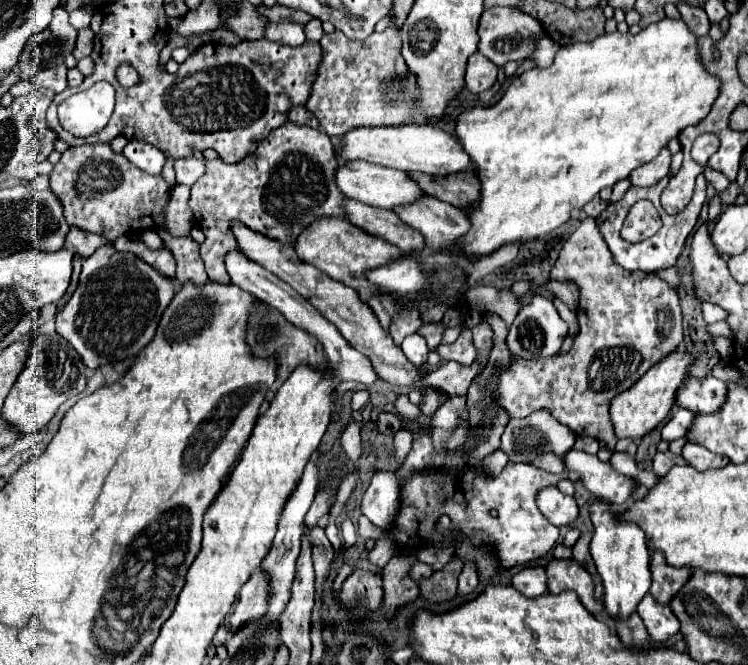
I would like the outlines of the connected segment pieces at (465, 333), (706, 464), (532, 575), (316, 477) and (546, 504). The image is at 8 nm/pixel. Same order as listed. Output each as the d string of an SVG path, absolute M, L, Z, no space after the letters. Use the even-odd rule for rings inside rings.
M462 328L460 336L458 336L458 340L454 344L450 344L450 346L438 346L436 352L440 352L440 356L444 360L456 360L456 362L466 364L466 366L472 364L472 360L478 354L476 346L472 344L472 332L470 332L470 328Z
M686 442L684 450L682 450L682 458L690 466L694 466L696 470L700 470L700 472L710 470L710 468L722 468L722 466L726 466L730 462L726 456L714 454L708 448L704 448L700 444L690 444L690 442Z
M534 566L534 568L524 568L518 574L514 574L512 578L512 586L522 592L528 598L536 598L546 594L546 574L542 566Z
M320 458L318 460L312 460L306 464L306 470L302 474L302 480L300 484L296 486L296 490L292 492L288 504L284 506L284 512L280 514L280 524L278 524L278 532L276 532L276 538L272 542L272 548L270 548L270 554L264 558L262 562L262 568L272 576L272 598L270 598L270 608L268 608L268 616L272 620L278 620L280 614L284 612L288 600L290 600L290 584L294 580L294 562L298 558L298 552L300 552L300 536L304 532L304 516L318 492L318 484L320 484Z
M556 486L542 488L536 496L536 504L540 512L554 524L554 526L570 526L578 516L578 506L572 496L562 494Z

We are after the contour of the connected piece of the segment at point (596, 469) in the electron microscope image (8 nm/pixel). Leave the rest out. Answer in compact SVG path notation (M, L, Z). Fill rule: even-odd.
M570 450L564 456L564 470L576 472L584 482L584 488L598 500L608 504L624 504L632 494L632 478L612 470L608 462L600 462L598 456Z

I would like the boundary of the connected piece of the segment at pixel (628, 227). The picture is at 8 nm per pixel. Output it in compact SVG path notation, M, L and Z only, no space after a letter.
M640 200L634 204L634 208L628 212L624 226L622 226L622 238L624 240L646 240L654 236L660 230L660 216L654 210L654 204L650 200Z

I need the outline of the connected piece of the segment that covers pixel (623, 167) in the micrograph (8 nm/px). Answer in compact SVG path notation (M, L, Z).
M664 18L656 24L650 24L646 30L640 30L636 36L630 34L630 32L628 34L614 32L614 34L604 34L604 36L592 40L592 42L560 46L550 68L544 68L544 70L532 68L528 72L522 72L520 76L516 76L510 82L508 90L504 92L504 96L496 104L492 104L492 106L468 106L456 118L456 138L462 144L462 148L466 150L466 154L470 156L470 160L476 164L476 176L480 178L480 200L476 200L468 208L464 208L468 220L470 220L470 230L466 232L466 236L462 236L456 242L456 248L460 250L460 254L464 258L470 260L470 258L490 256L492 252L496 252L504 244L518 244L520 246L528 240L550 234L552 230L556 230L558 226L562 226L564 222L570 220L572 210L580 210L602 188L614 186L620 178L630 176L632 170L650 162L660 152L660 148L668 144L670 138L678 136L680 130L684 130L686 126L698 124L710 112L710 106L714 104L714 100L718 96L718 88L720 88L720 82L714 76L710 76L708 72L704 72L700 58L698 58L698 52L696 52L696 36L686 28L686 24L682 20Z

